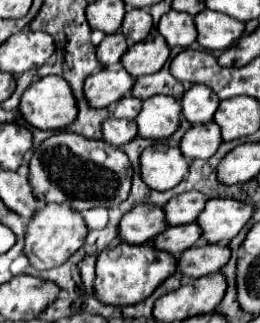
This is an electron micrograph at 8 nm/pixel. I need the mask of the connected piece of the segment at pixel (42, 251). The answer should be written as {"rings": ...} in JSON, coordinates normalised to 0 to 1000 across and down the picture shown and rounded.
{"rings":[[[185,628],[162,647],[138,653],[123,684],[100,709],[100,765],[92,783],[108,789],[123,827],[138,833],[200,833],[246,814],[269,789],[285,789],[338,728],[338,703],[323,672],[300,653],[277,653],[277,641],[246,641],[246,628]]]}

